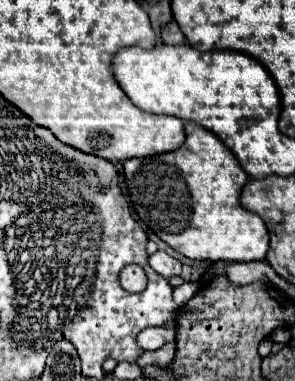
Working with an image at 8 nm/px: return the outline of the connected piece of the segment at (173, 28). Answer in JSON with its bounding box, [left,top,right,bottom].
[162,21,186,45]

